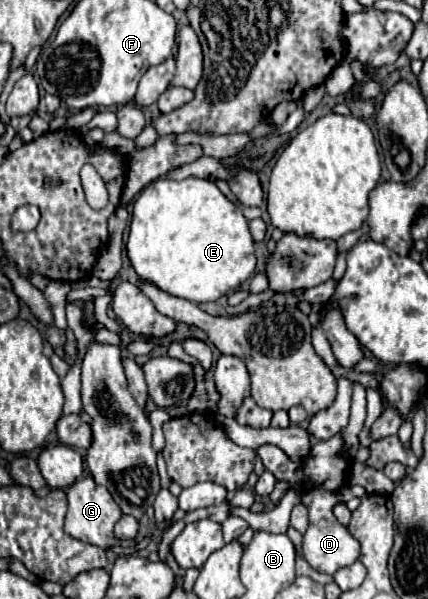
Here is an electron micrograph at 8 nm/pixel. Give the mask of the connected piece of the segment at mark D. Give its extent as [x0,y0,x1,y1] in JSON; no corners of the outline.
[301,489,359,575]

